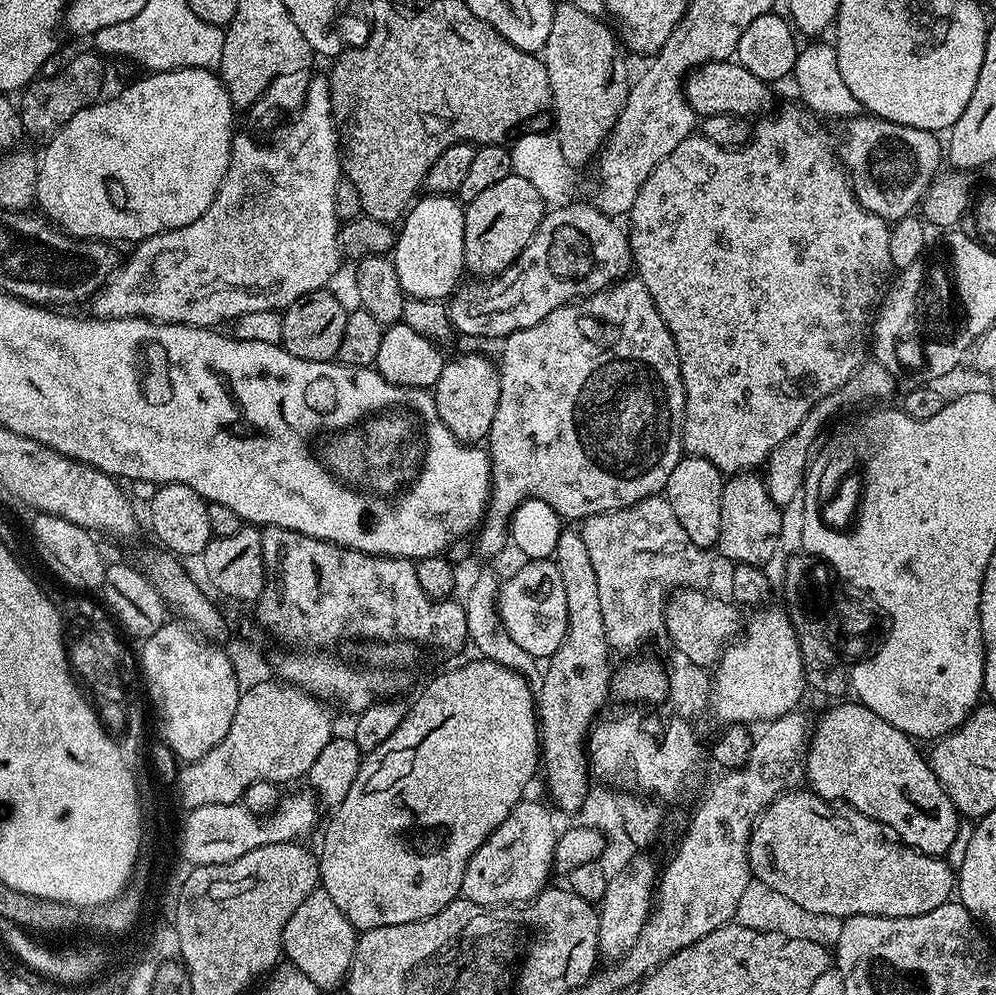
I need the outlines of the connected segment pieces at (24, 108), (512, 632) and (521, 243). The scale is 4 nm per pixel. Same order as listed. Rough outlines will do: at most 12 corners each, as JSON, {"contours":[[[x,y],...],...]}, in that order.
{"contours":[[[80,52],[18,96],[24,136],[53,140],[97,103],[103,62]],[[551,559],[499,585],[496,613],[527,654],[554,655],[566,593]],[[510,175],[464,208],[464,267],[497,277],[546,205]]]}

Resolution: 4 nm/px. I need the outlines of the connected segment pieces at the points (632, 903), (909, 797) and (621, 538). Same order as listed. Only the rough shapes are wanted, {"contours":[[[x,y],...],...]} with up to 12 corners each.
{"contours":[[[636,854],[598,901],[599,955],[615,962],[654,907],[658,864]],[[836,702],[811,791],[947,857],[962,816],[912,737]],[[663,495],[587,516],[609,649],[664,632],[709,553]]]}

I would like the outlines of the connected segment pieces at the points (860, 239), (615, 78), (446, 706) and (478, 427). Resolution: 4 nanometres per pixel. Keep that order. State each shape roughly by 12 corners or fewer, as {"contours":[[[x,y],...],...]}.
{"contours":[[[796,102],[626,214],[687,455],[748,474],[866,360],[889,221]],[[557,3],[542,59],[572,170],[628,97],[617,33]],[[436,676],[331,809],[358,930],[461,895],[538,770],[527,681]],[[484,356],[449,359],[432,392],[454,439],[487,437],[500,389]]]}

